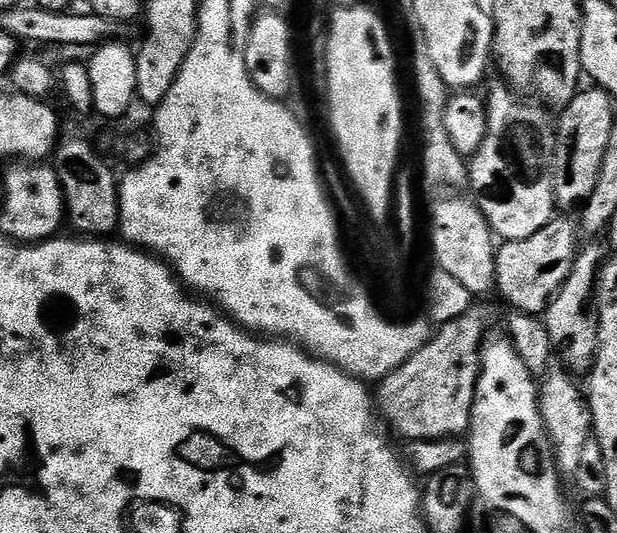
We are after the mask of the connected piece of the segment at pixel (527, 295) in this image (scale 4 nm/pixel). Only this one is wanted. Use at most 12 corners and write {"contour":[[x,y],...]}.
{"contour":[[576,220],[497,251],[496,292],[544,314],[573,270]]}

